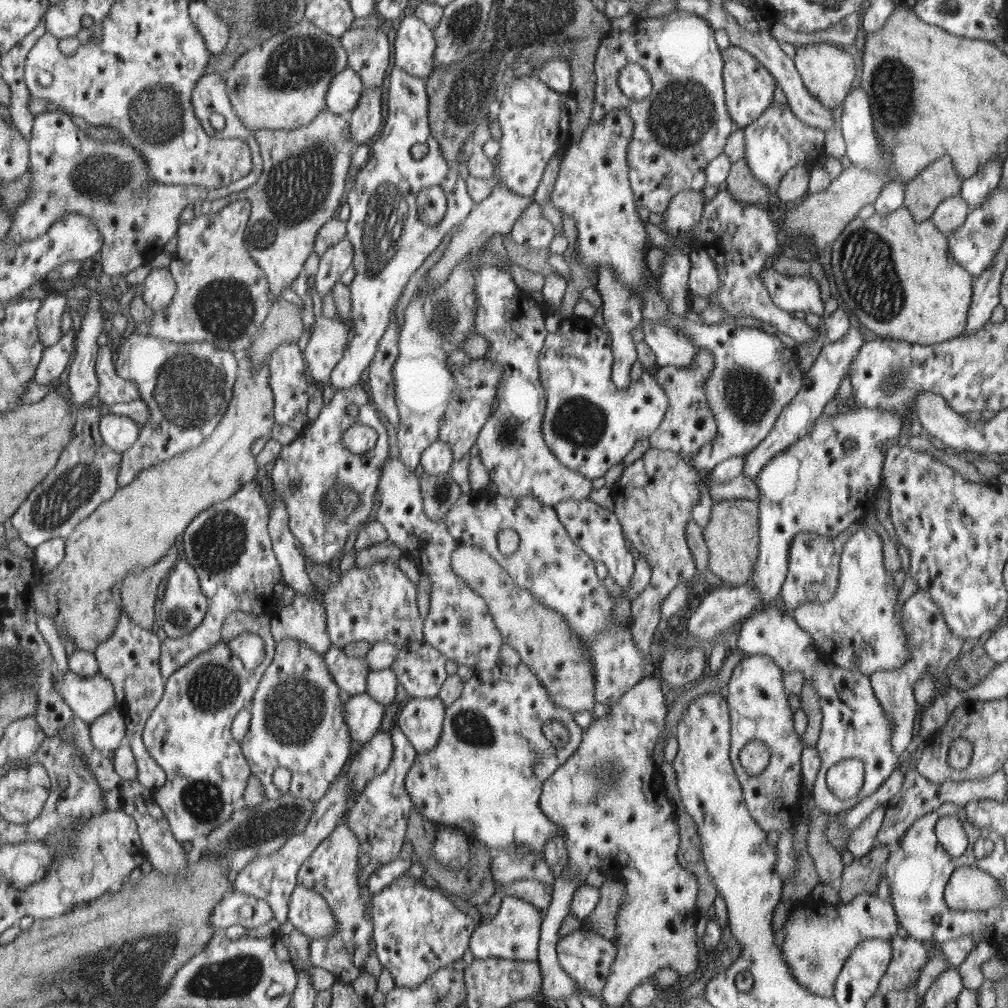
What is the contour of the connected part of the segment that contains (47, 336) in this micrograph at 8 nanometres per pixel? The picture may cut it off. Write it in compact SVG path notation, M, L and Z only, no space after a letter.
M50 294L39 307L38 319L40 328L40 342L46 348L54 346L62 338L62 316L65 313L66 306L69 303L66 300L66 294Z

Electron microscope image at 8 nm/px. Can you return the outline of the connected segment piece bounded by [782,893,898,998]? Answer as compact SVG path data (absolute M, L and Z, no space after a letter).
M863 893L841 905L821 902L809 906L804 899L795 900L782 930L782 954L796 982L812 995L833 998L836 978L852 950L868 939L893 939L898 932L898 921L891 902L882 901L877 894Z

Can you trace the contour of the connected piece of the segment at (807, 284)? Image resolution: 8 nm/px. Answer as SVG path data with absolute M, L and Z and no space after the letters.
M768 272L762 276L763 283L767 287L767 292L771 296L772 302L788 313L804 312L814 313L822 317L824 304L820 299L819 284L813 279L804 276L783 276Z

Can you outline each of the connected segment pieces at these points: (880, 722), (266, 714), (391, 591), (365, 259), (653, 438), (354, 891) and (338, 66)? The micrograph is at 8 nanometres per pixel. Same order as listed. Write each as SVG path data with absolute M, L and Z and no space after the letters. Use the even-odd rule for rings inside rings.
M773 607L769 609L762 609L758 612L753 612L737 628L738 650L745 654L746 657L756 655L768 655L776 666L780 666L784 672L802 672L805 680L808 680L816 690L818 690L818 702L820 702L820 711L822 714L821 732L819 733L818 741L816 742L816 748L822 765L816 774L816 779L811 789L811 795L816 800L816 806L824 812L830 812L831 814L842 814L849 808L852 808L855 804L858 804L864 798L871 796L874 792L878 791L878 788L893 774L896 768L899 767L897 758L891 750L889 740L891 740L893 725L891 721L885 716L885 712L881 708L882 702L876 698L874 690L872 690L871 676L866 676L860 671L845 669L839 667L835 663L830 662L827 658L818 658L818 650L815 648L815 642L813 638L798 626L794 617L790 614L785 614L780 609ZM854 758L860 760L864 764L865 778L862 789L856 797L848 798L846 800L840 800L836 797L826 785L827 771L832 768L836 763L840 763L842 760Z
M290 637L280 639L280 644L275 645L275 658L260 679L256 696L252 697L249 728L239 746L244 759L251 764L252 775L258 777L265 787L268 799L276 800L282 794L273 784L273 774L283 766L292 773L290 795L318 802L327 794L352 754L351 730L345 722L345 708L338 695L340 687L332 679L324 658L325 655L320 655L304 641Z
M381 560L364 568L353 566L344 574L337 576L337 582L323 592L326 614L326 629L330 635L331 646L345 648L357 640L367 640L372 644L386 641L404 648L412 643L420 643L424 639L423 619L418 613L416 603L417 586L391 560Z
M398 65L392 67L386 124L381 127L380 138L372 141L372 154L348 191L350 218L347 220L346 238L354 248L355 276L348 286L354 338L343 361L335 367L329 379L330 388L334 390L359 385L360 375L371 366L379 350L380 337L384 336L390 323L391 311L410 276L436 250L444 235L471 214L473 198L467 190L465 174L448 166L439 141L431 133L425 83ZM414 144L428 146L428 152L420 160L412 157L410 150ZM430 186L441 186L447 198L445 218L436 226L422 223L418 211L419 193Z
M704 348L699 349L688 367L658 367L657 382L666 391L668 409L667 414L664 414L663 422L660 422L660 426L650 434L648 440L651 447L676 451L690 466L694 463L692 462L694 453L698 453L702 445L714 441L716 433L719 432L719 424L712 414L712 408L708 406L707 391L704 390L705 380L713 368L713 361L712 352Z
M348 806L348 810L342 814L342 818L340 818L340 822L338 822L338 825L335 826L335 830L330 834L330 836L326 837L321 844L319 845L318 849L303 863L302 868L299 870L299 878L298 878L298 884L304 885L306 887L310 887L314 889L315 891L318 891L325 899L327 899L328 906L331 907L332 914L334 914L334 918L336 918L336 933L334 935L328 935L328 937L324 937L324 939L311 939L310 940L310 960L312 962L313 966L316 966L317 968L324 969L326 973L332 973L335 975L335 981L342 981L342 983L350 983L352 985L352 982L362 974L362 972L366 972L364 970L364 965L366 964L366 958L368 958L368 952L370 952L370 946L368 946L368 938L372 936L372 933L374 933L374 930L372 930L372 920L364 920L364 917L366 917L366 913L364 908L366 908L366 902L370 900L370 890L368 890L368 884L366 884L364 887L358 888L358 838L356 838L356 834L354 833L354 830L350 830L350 826L348 826L348 811L350 811L351 806Z
M304 18L292 25L288 31L270 38L262 46L249 50L242 58L236 60L231 71L226 73L228 97L231 98L236 115L251 132L256 129L297 129L310 124L326 110L327 93L332 78L347 67L348 51L344 49L341 38L331 36Z

